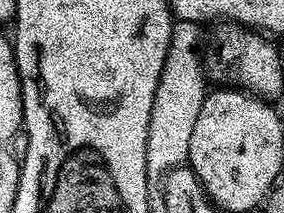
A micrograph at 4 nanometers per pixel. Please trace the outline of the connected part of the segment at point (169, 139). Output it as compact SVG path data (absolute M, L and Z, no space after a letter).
M175 20L166 66L162 68L160 83L153 97L152 116L149 119L146 173L152 181L160 181L167 171L188 160L188 143L192 143L192 127L200 116L200 107L208 92L206 77L202 74L202 61L198 58L197 21Z

